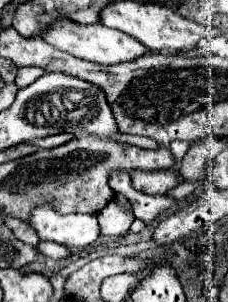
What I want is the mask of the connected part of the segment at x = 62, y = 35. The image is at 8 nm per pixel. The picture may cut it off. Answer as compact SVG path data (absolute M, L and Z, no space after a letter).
M61 17L43 35L43 39L61 51L67 51L79 59L99 63L99 65L115 65L115 63L123 63L123 61L133 61L145 53L145 45L141 45L137 39L125 35L119 29L111 29L105 25L75 25L67 17Z

